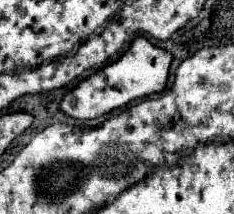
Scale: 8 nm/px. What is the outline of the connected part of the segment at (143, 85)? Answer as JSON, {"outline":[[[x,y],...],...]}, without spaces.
{"outline":[[[140,36],[130,44],[128,52],[120,60],[116,60],[114,64],[108,64],[104,70],[98,70],[96,74],[88,76],[74,90],[70,90],[62,98],[60,110],[66,116],[76,118],[76,120],[94,120],[94,118],[100,118],[100,116],[108,114],[114,108],[126,106],[128,102],[132,102],[136,98],[158,94],[166,86],[170,62],[172,62],[170,52],[166,52],[162,48],[156,48],[144,36]]]}

